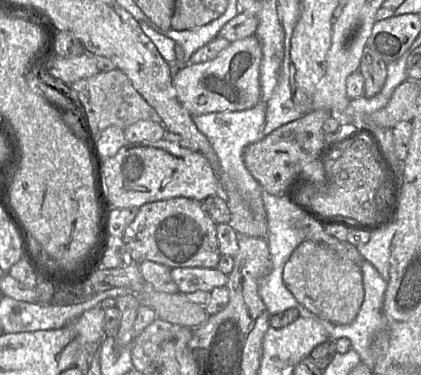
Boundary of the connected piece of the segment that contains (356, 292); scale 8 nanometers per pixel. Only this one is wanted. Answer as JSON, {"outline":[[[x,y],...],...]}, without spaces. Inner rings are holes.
{"outline":[[[310,240],[303,241],[291,254],[283,269],[283,282],[310,312],[337,325],[352,323],[364,301],[360,266]]]}

